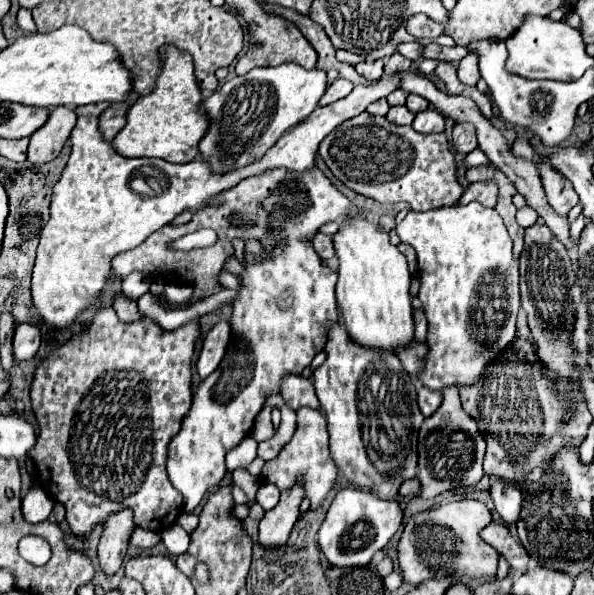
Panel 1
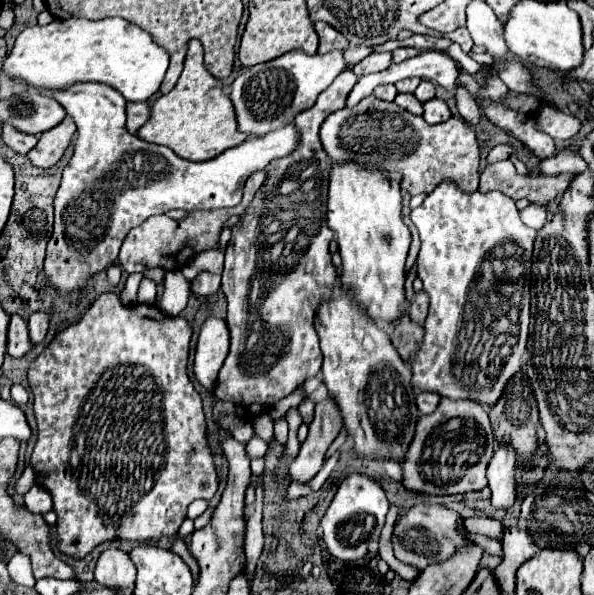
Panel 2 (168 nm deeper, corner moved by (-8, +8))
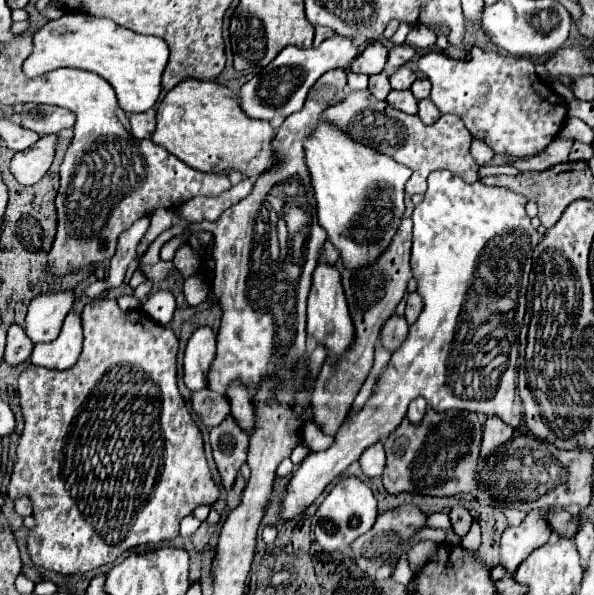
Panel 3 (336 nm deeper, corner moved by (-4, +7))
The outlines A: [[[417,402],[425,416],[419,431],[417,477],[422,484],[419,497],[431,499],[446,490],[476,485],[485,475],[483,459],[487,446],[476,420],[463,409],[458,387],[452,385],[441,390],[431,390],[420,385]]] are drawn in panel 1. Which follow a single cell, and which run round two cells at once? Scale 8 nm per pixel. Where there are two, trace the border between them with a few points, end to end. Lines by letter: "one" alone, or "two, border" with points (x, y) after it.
A: two, border (441, 390), (441, 404), (430, 415), (425, 417)

